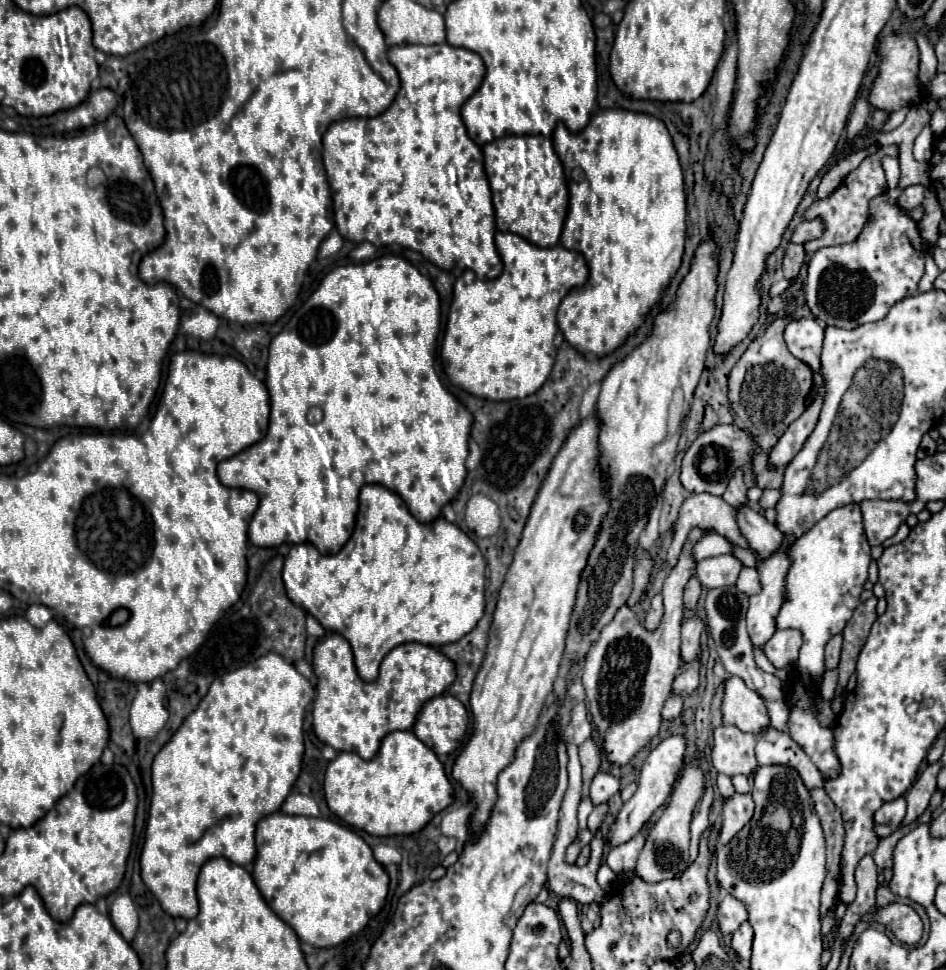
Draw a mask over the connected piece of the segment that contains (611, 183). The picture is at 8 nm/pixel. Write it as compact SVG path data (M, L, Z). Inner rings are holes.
M608 108L608 110L600 110L596 112L590 122L586 124L586 128L582 128L580 132L572 132L564 126L558 124L552 132L552 144L556 148L556 154L564 166L564 174L566 174L566 182L568 182L568 192L570 192L570 204L568 204L568 216L564 222L564 230L560 236L560 244L568 250L576 250L582 252L586 262L588 262L588 280L584 286L570 290L560 308L558 308L558 326L564 332L564 338L582 354L596 354L596 356L606 356L612 350L616 350L624 338L628 338L630 334L634 334L634 330L642 324L644 314L660 300L666 284L670 282L670 278L676 274L676 270L680 268L682 262L682 254L685 249L686 239L686 194L684 191L684 178L682 178L682 168L678 162L678 154L674 148L674 142L664 126L662 120L658 120L652 114L642 114L642 112L630 112L630 110L620 110L620 108Z

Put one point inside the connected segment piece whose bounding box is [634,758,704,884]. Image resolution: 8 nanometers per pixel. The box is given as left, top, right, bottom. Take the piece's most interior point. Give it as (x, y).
(663, 855)

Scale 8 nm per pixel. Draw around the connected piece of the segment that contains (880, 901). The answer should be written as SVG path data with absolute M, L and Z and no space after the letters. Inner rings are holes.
M880 886L878 892L876 892L876 906L888 906L888 904L892 904L892 902L902 902L902 904L908 904L908 906L912 906L912 908L918 908L916 902L912 902L912 900L908 900L908 898L898 898L898 896L894 896L894 894L888 890L888 886Z

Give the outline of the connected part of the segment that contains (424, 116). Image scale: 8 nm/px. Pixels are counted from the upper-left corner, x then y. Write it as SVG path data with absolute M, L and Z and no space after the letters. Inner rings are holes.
M450 44L392 46L390 62L400 74L400 90L394 102L376 118L346 118L332 122L322 136L324 168L333 193L336 230L346 240L370 240L376 246L400 244L424 254L442 270L466 268L480 280L498 278L502 260L494 244L494 208L484 180L482 150L474 144L460 118L462 104L478 90L484 78L484 62L478 54Z

